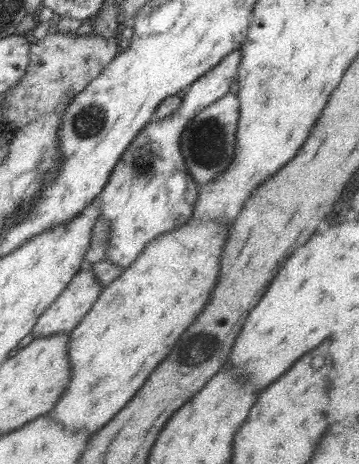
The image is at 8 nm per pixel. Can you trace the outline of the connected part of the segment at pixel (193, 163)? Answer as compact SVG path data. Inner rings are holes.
M227 93L195 114L181 132L179 147L191 179L199 184L209 183L229 166L235 151L235 133L238 122L239 100L236 94Z

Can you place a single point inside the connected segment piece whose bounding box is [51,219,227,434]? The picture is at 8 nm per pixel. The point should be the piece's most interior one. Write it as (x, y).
(132, 325)

